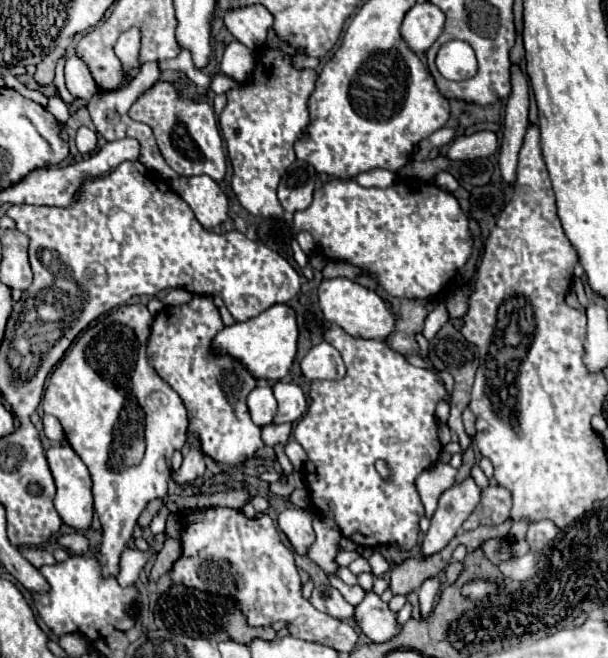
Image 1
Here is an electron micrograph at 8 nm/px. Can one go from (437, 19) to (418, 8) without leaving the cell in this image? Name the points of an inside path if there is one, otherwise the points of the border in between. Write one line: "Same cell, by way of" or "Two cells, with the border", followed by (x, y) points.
Same cell, by way of (434, 11)

